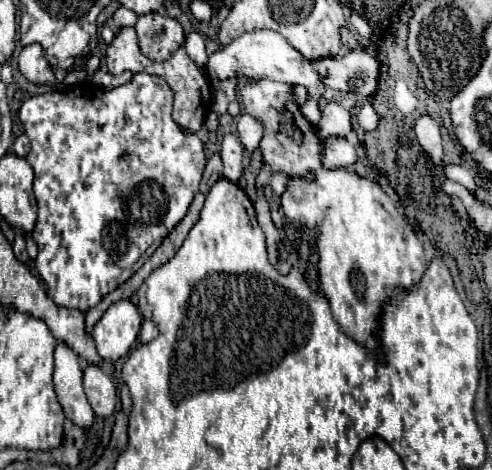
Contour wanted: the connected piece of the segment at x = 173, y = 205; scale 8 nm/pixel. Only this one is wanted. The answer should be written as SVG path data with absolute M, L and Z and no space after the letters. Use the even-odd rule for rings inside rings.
M140 72L140 74L134 74L132 80L126 82L124 86L118 86L112 90L104 90L100 86L96 86L96 88L94 86L78 86L78 88L68 88L64 92L38 94L22 104L20 120L32 142L32 150L28 152L26 158L34 170L34 196L36 196L36 206L38 206L38 218L36 218L36 224L32 230L32 238L38 244L36 270L38 270L40 278L44 280L48 296L58 306L76 308L82 312L94 308L108 292L118 288L122 282L126 282L138 270L138 266L144 260L144 254L150 256L188 212L188 206L194 200L194 194L198 192L198 186L202 180L206 156L204 156L204 146L202 146L200 138L194 132L180 128L172 120L172 102L174 102L174 92L164 78Z

